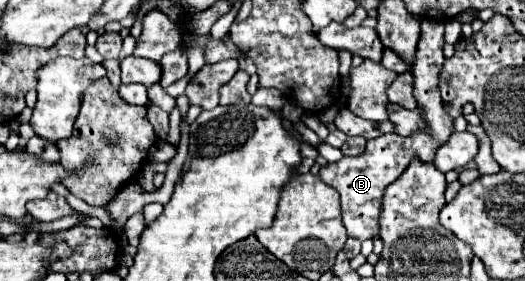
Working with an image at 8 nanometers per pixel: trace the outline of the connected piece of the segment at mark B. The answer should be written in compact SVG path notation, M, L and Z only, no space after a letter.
M424 19L422 35L416 49L416 61L412 65L412 75L414 75L414 97L418 101L418 109L422 109L422 119L426 127L414 131L410 137L388 133L376 139L370 139L362 155L342 157L338 163L328 163L318 173L322 181L332 181L332 187L340 193L342 221L344 221L344 227L348 229L348 241L344 245L348 259L360 253L362 241L374 239L378 235L378 217L380 217L384 189L390 183L394 183L414 159L420 159L422 163L432 163L438 147L444 145L454 133L454 119L444 111L440 89L438 89L438 77L444 65L442 47L444 47L444 23L436 19Z

